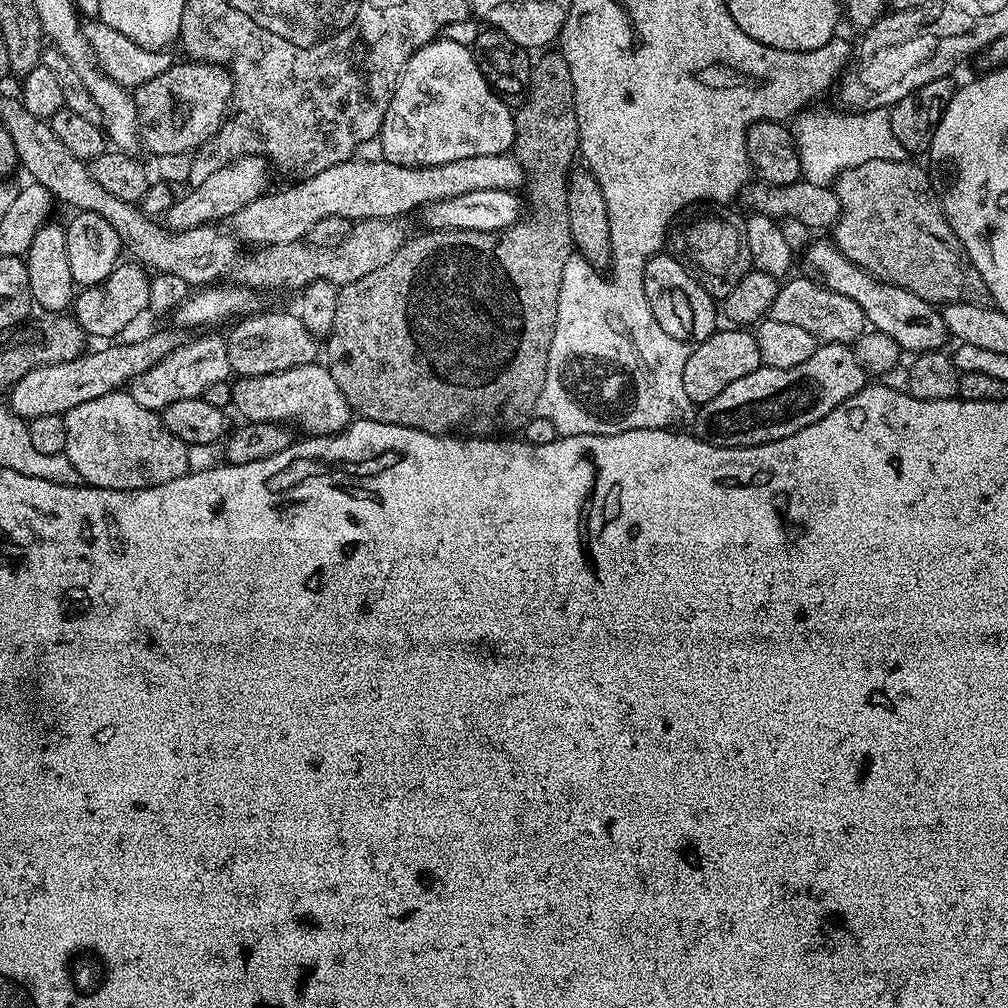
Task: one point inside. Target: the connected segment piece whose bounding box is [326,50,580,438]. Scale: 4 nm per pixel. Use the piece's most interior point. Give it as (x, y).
(452, 336)

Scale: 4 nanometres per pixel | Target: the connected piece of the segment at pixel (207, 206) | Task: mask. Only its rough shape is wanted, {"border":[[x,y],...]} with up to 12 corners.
{"border":[[240,156],[173,199],[171,232],[227,221],[269,191],[270,164]]}

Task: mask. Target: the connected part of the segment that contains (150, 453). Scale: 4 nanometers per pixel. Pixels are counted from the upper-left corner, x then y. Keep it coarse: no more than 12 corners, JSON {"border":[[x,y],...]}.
{"border":[[131,391],[65,412],[85,485],[142,490],[190,471],[188,445]]}

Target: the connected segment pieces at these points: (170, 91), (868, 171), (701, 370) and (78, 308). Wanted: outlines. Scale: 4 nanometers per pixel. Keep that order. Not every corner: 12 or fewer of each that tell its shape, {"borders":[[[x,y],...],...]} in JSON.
{"borders":[[[173,62],[134,90],[140,143],[191,154],[234,97],[222,64]],[[929,169],[837,178],[834,243],[877,280],[991,305]],[[713,332],[689,351],[682,390],[699,406],[761,366],[755,335]],[[121,262],[79,289],[85,337],[111,341],[148,312],[152,276]]]}

